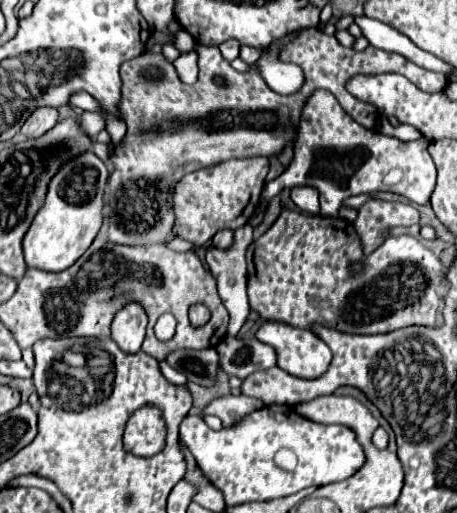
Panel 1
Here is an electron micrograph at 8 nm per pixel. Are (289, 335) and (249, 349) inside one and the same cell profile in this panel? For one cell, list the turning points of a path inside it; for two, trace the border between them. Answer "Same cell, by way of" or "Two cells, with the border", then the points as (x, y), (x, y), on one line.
Two cells, with the border (253, 336), (257, 337), (261, 342), (270, 344), (271, 346), (273, 346), (273, 348), (276, 348), (278, 356), (277, 365)

